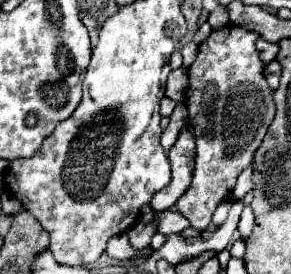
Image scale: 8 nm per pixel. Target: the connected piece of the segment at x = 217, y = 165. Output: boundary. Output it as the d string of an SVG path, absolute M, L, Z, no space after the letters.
M226 25L214 29L199 45L196 61L188 67L190 87L186 95L188 125L196 135L196 165L190 189L178 199L176 209L194 229L206 229L216 207L230 197L238 175L252 163L256 147L262 143L274 117L272 89L268 87L254 47L254 31Z

